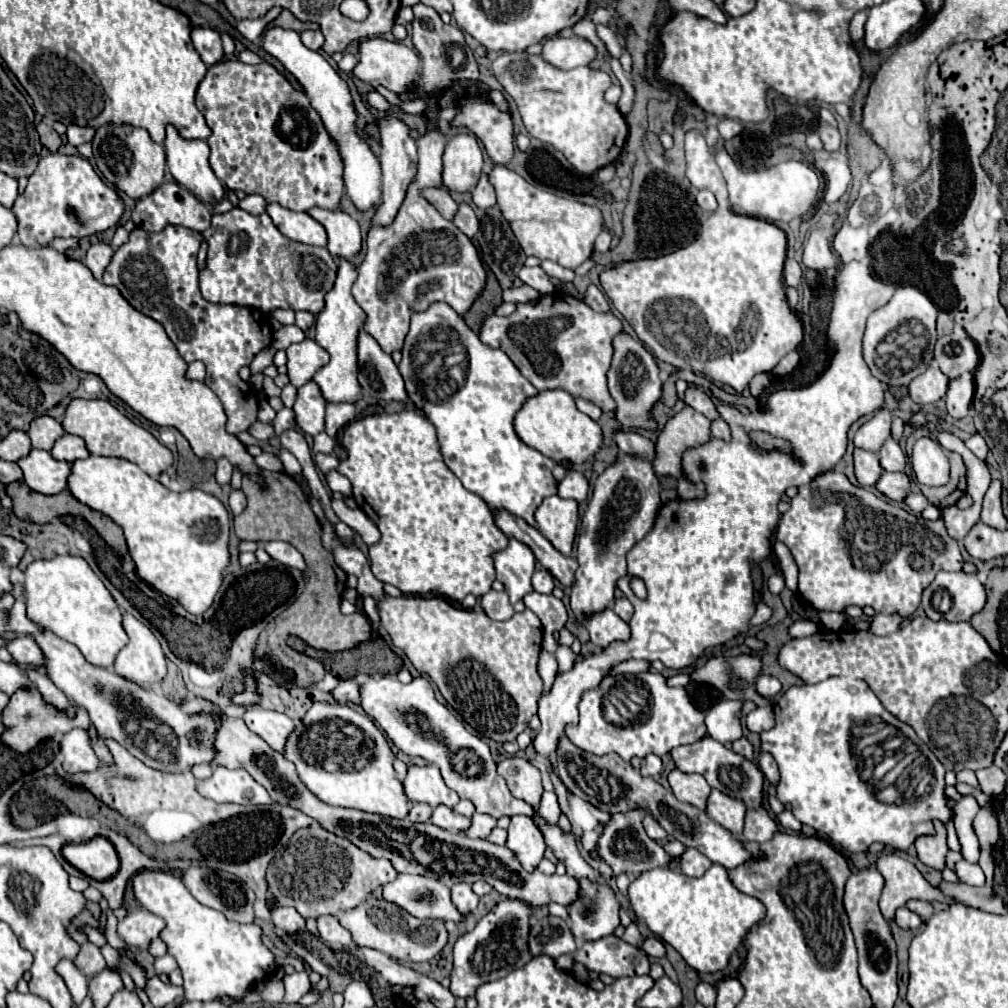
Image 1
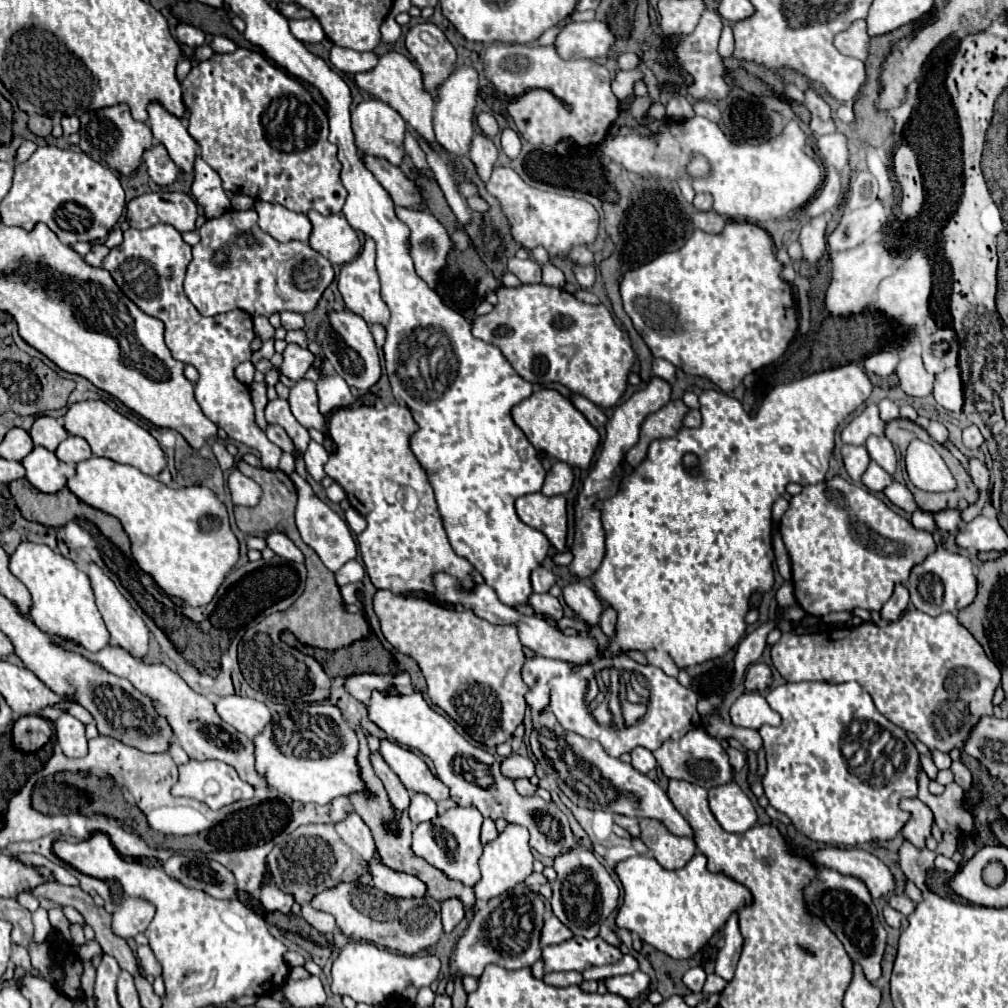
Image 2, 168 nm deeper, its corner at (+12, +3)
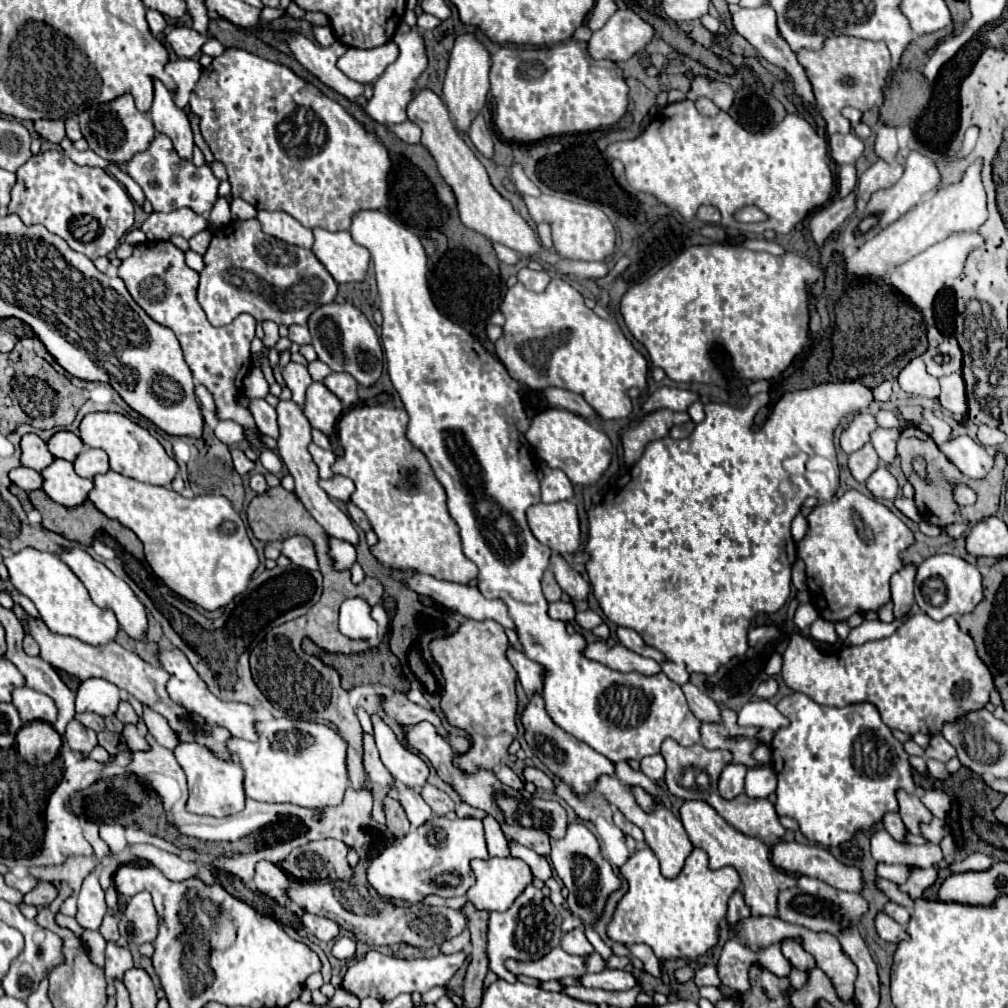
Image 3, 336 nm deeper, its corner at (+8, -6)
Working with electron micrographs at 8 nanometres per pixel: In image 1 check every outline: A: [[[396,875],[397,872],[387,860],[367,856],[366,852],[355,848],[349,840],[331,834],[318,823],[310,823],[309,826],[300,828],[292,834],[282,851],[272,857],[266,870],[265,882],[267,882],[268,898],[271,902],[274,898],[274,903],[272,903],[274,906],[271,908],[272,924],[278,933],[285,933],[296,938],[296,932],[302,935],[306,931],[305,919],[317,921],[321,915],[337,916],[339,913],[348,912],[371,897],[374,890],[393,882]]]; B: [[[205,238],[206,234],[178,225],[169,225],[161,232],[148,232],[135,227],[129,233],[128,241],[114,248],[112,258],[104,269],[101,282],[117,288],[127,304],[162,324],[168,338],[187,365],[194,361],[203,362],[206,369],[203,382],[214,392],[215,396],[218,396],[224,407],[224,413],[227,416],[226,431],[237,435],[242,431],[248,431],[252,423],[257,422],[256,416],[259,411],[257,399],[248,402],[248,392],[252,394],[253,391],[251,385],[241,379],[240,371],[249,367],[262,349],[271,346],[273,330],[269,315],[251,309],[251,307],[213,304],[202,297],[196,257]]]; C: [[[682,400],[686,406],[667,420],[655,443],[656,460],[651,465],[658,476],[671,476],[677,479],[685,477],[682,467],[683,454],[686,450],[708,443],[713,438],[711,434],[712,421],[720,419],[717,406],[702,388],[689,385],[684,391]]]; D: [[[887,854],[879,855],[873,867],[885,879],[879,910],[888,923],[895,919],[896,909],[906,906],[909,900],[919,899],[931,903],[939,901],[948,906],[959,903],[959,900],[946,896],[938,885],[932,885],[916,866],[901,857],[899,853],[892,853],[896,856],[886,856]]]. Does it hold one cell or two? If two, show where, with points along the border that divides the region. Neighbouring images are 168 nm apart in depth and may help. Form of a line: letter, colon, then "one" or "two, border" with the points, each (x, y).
A: two, border (274, 906), (292, 907), (304, 919)
B: one
C: two, border (686, 405), (699, 411), (711, 421)
D: one

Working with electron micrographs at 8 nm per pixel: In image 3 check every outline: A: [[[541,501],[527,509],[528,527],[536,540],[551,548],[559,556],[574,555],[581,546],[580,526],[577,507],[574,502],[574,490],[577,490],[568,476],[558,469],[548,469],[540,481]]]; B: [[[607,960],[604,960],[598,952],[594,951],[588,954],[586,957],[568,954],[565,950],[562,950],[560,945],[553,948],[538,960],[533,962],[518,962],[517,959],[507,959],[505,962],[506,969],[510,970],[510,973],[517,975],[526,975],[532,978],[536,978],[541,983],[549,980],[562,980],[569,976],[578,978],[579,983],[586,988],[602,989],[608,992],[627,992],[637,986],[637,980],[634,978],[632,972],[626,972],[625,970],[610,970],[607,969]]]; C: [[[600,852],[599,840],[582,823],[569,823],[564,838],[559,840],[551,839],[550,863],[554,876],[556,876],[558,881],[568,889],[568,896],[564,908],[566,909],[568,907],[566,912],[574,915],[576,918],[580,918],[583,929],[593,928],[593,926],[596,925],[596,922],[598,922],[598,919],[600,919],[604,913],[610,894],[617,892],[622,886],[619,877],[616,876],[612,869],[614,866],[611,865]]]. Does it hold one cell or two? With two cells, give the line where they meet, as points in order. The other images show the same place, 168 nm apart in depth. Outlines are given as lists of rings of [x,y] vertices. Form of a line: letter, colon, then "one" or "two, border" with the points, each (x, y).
A: two, border (540, 501), (546, 503), (560, 500), (573, 501)
B: two, border (606, 969), (583, 973), (578, 978)
C: one

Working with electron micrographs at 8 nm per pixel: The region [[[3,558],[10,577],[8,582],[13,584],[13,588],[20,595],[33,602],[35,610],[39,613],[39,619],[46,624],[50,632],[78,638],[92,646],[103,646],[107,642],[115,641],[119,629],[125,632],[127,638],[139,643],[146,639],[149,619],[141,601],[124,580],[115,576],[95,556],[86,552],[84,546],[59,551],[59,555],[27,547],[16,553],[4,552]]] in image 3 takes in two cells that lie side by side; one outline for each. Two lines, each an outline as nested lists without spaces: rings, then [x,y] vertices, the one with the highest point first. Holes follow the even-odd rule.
[[[84,546],[71,547],[69,550],[59,551],[59,557],[68,564],[70,570],[78,576],[84,587],[90,593],[92,602],[106,610],[110,610],[116,615],[119,629],[122,629],[127,638],[135,640],[139,643],[146,639],[149,630],[148,612],[138,600],[136,594],[132,592],[130,586],[120,577],[115,576],[102,562],[95,556],[86,552]]]
[[[27,547],[16,553],[4,552],[3,558],[10,577],[8,582],[20,595],[33,602],[39,619],[50,632],[78,638],[92,646],[103,646],[115,641],[119,633],[116,615],[92,602],[84,584],[59,555]]]

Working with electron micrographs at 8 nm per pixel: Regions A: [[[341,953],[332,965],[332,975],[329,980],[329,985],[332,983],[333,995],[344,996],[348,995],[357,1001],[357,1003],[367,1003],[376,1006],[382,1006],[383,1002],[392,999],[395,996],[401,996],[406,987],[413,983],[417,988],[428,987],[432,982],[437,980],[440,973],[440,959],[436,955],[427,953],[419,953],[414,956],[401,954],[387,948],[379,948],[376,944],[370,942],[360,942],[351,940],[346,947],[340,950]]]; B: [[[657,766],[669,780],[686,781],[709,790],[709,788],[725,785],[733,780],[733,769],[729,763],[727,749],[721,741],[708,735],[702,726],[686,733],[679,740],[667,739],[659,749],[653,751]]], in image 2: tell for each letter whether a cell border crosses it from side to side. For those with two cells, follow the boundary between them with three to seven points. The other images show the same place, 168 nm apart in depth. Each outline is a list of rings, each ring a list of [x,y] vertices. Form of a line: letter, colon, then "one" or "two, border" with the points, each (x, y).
A: one
B: one

